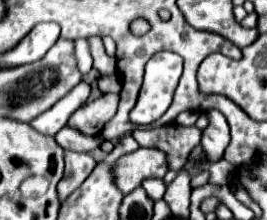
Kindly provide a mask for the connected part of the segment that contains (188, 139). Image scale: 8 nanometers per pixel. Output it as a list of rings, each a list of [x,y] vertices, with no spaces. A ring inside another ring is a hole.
[[[158,127],[158,129],[136,129],[132,137],[140,143],[140,147],[156,147],[168,153],[170,169],[180,169],[188,161],[188,153],[200,143],[202,131],[198,127]]]

